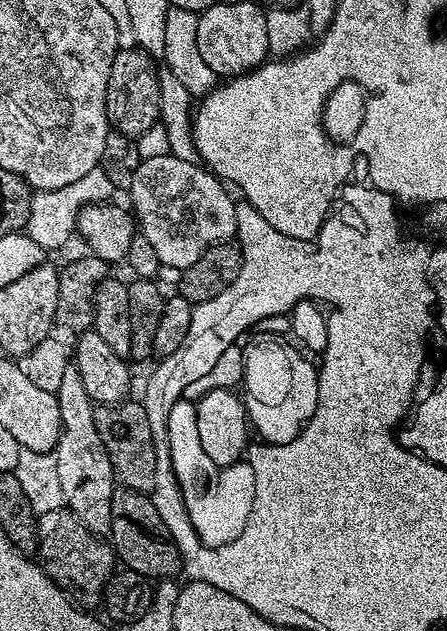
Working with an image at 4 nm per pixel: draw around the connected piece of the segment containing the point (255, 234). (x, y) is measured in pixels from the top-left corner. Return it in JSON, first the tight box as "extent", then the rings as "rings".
{"extent":[144,202,302,421],"rings":[[[239,202],[235,211],[236,242],[242,249],[242,268],[236,281],[232,281],[232,285],[228,285],[228,289],[224,289],[220,297],[194,304],[192,325],[188,325],[188,337],[184,337],[184,345],[180,345],[176,353],[165,356],[159,362],[162,364],[151,373],[150,380],[146,383],[144,406],[152,421],[166,419],[166,411],[170,411],[170,403],[178,399],[178,391],[182,391],[182,387],[186,387],[190,379],[201,384],[209,375],[222,375],[223,380],[229,381],[235,375],[236,369],[244,366],[246,360],[244,353],[250,351],[250,321],[252,319],[258,319],[262,315],[276,313],[276,311],[292,311],[300,304],[302,283],[298,283],[298,279],[302,279],[302,267],[298,267],[298,263],[302,263],[302,251],[298,251],[298,239],[280,233],[280,229],[272,229],[272,225],[268,225],[268,221],[264,221],[264,217],[256,213],[251,203]]]}

